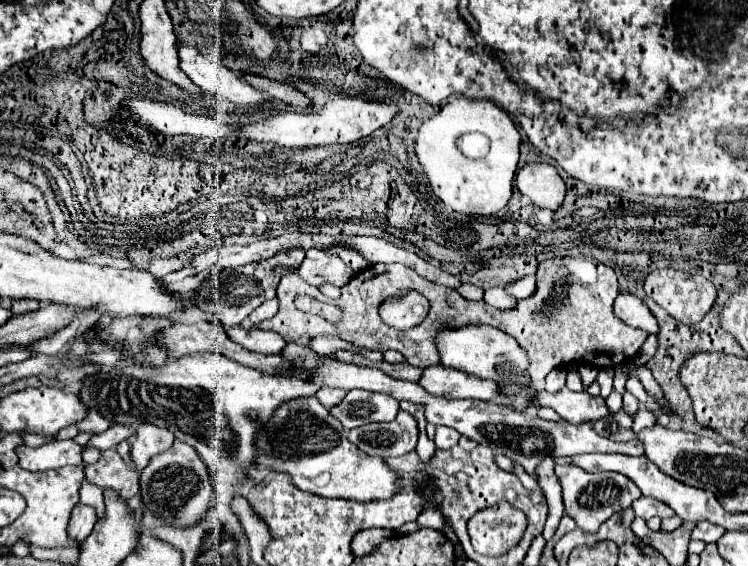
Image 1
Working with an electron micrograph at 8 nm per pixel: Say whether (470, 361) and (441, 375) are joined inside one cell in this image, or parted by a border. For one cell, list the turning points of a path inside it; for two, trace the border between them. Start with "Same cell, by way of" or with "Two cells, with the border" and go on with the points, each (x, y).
Two cells, with the border (440, 363), (443, 366), (456, 368), (462, 370), (463, 372), (474, 374), (479, 378), (493, 379), (498, 381), (499, 386), (501, 387), (501, 394)

